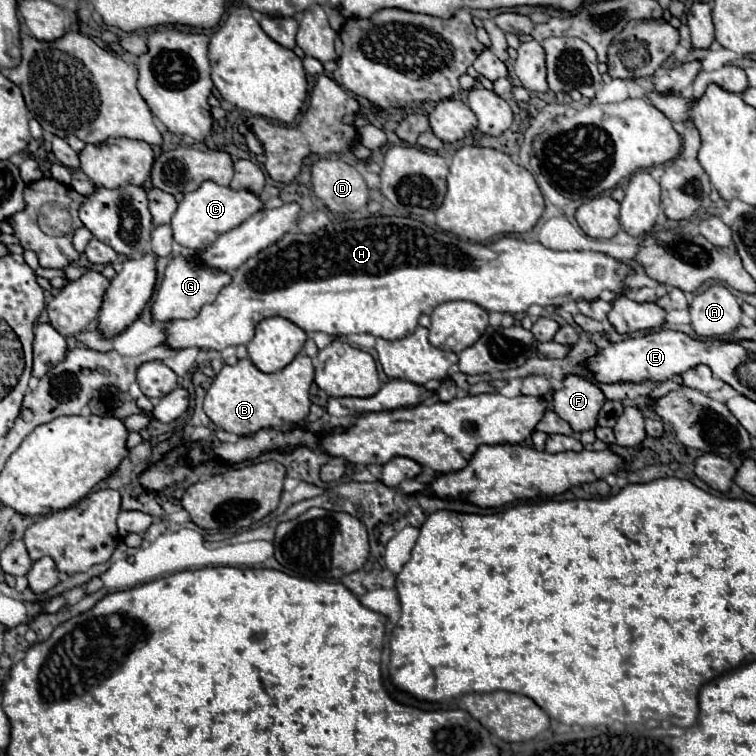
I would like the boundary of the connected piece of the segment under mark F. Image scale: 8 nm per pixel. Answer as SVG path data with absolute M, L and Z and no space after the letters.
M566 374L562 382L564 386L560 390L554 390L554 412L562 420L566 420L576 432L594 428L596 416L606 402L600 386L580 374Z

